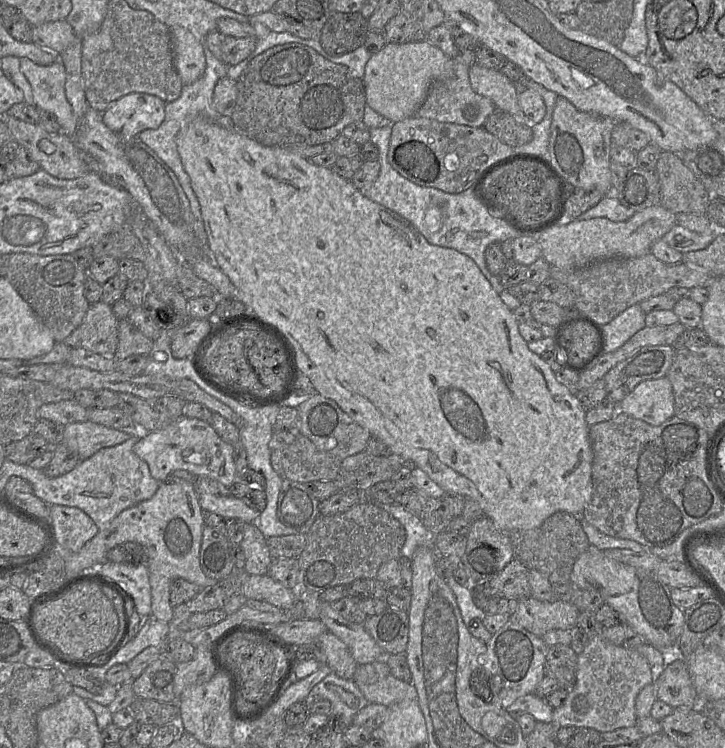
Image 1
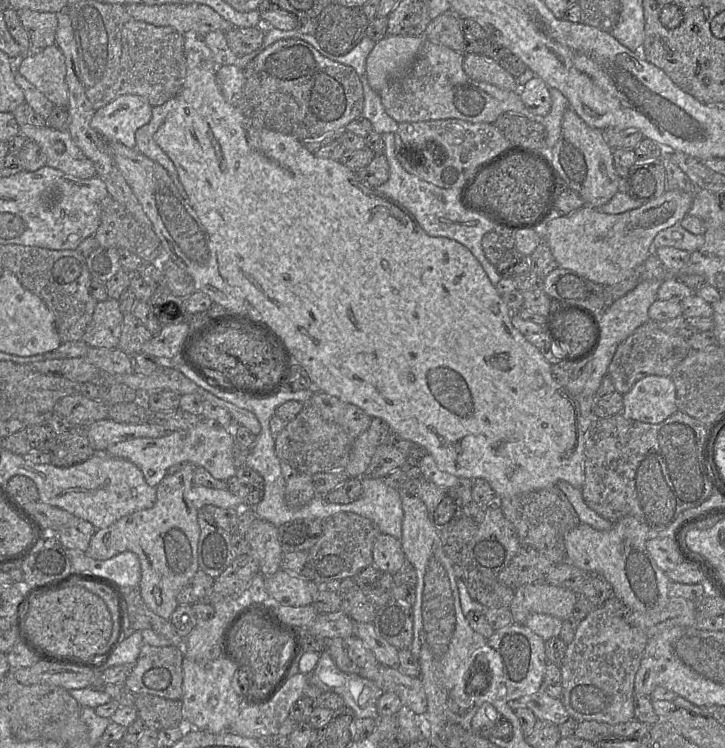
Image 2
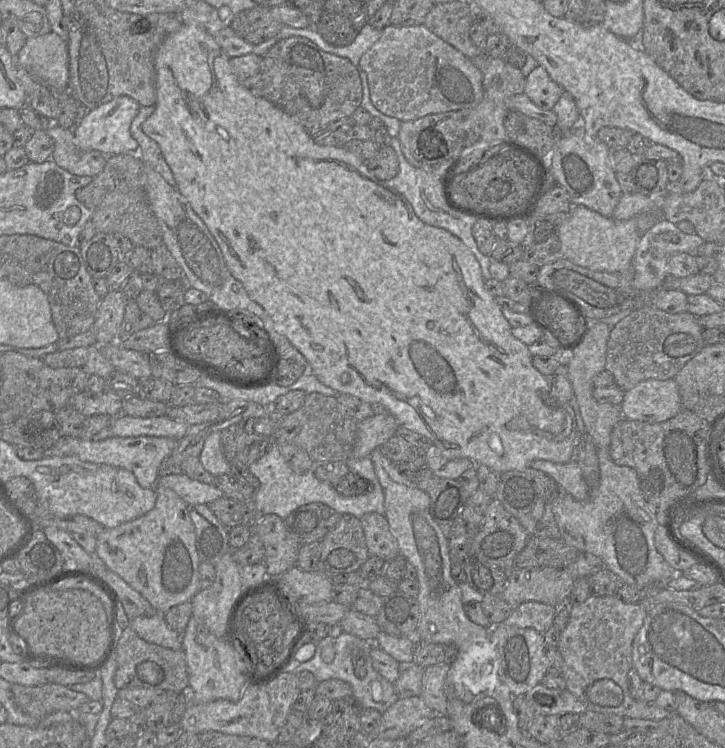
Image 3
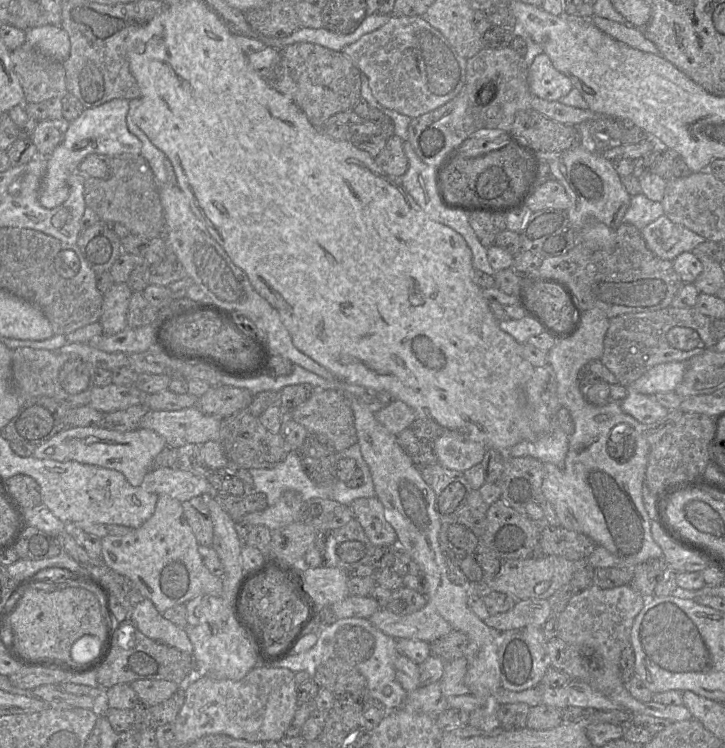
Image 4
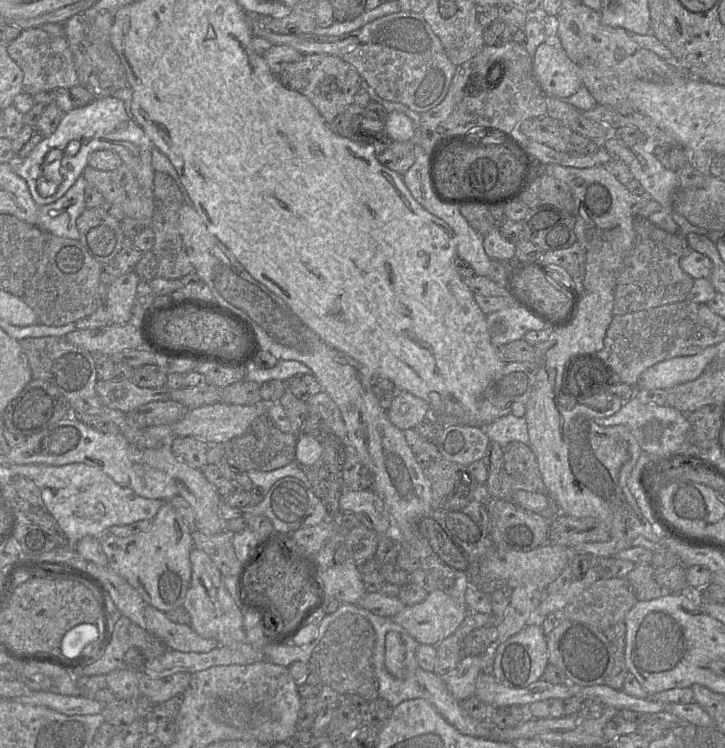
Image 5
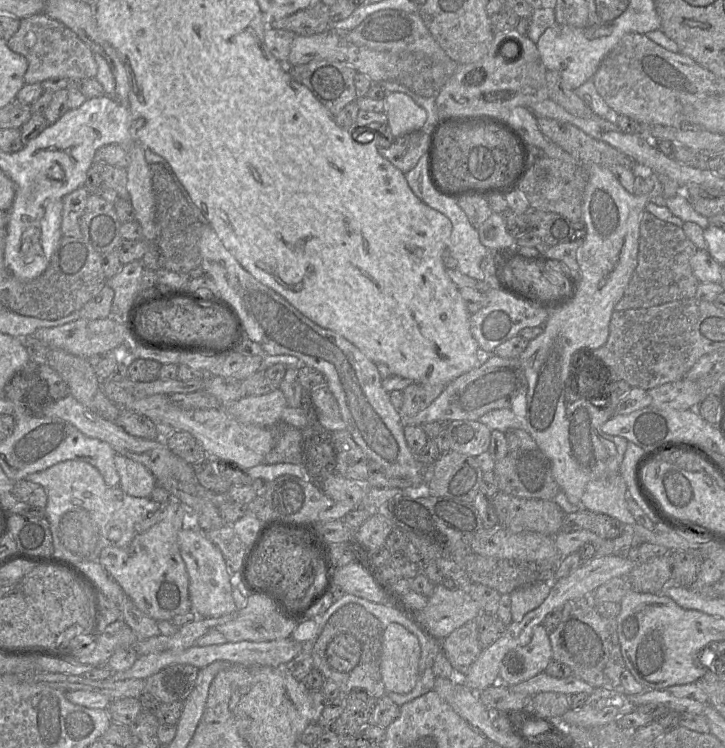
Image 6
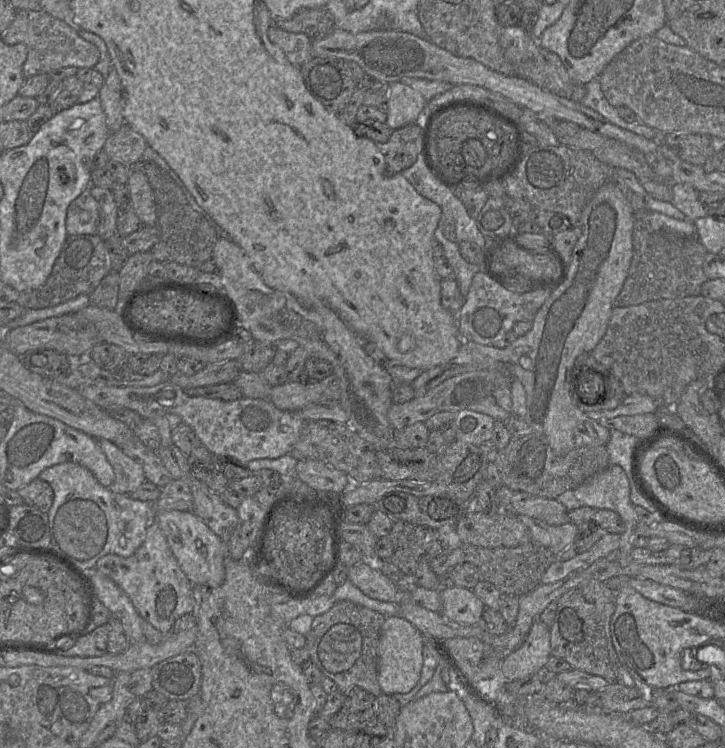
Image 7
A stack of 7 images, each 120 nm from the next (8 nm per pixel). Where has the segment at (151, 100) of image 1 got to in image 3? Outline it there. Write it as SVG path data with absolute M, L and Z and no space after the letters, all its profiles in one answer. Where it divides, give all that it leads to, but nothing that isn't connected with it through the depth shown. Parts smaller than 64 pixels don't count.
M119 96L87 111L81 121L73 128L75 143L83 151L99 151L104 155L138 154L139 144L132 137L130 126L139 111L140 105L128 96Z

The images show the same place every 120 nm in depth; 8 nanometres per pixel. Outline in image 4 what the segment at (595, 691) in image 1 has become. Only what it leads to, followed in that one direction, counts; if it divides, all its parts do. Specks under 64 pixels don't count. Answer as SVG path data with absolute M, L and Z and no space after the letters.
M629 584L611 589L601 589L590 585L585 590L574 593L565 609L557 616L557 637L572 646L589 646L597 654L598 668L587 682L620 707L634 714L645 714L670 721L693 718L684 705L664 705L654 701L641 702L628 692L621 678L620 659L624 648L630 642L633 622L645 604L645 598Z

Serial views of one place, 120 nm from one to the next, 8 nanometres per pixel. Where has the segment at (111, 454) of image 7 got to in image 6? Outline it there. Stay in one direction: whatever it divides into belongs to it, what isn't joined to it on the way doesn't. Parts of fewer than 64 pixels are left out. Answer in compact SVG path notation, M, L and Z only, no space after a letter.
M117 453L114 456L114 464L120 478L118 486L126 494L149 498L157 482L145 466Z

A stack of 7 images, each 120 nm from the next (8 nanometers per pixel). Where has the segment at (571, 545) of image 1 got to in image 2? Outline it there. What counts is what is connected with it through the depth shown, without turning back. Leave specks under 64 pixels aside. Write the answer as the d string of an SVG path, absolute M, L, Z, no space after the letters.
M556 485L500 498L498 505L514 526L521 546L531 546L539 550L555 565L566 560L565 537L580 521L566 495Z

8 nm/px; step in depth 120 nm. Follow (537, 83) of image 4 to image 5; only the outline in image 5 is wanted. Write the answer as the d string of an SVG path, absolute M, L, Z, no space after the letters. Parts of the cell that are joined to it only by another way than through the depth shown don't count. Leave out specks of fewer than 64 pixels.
M543 42L532 57L532 66L545 95L567 99L582 86L580 70L562 46Z

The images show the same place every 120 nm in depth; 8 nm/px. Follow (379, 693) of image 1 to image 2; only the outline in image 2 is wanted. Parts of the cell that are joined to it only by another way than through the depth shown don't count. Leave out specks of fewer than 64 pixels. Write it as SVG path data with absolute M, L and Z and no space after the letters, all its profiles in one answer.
M380 665L373 681L384 692L397 694L403 709L423 717L427 710L427 698L419 676L408 676L398 667Z

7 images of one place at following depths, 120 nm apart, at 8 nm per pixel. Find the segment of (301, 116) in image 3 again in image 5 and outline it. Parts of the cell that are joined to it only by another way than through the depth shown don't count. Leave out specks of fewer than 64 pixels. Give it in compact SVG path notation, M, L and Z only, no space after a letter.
M306 54L297 62L293 62L275 74L279 82L287 89L297 91L306 96L319 111L326 123L354 103L354 96L361 88L361 77L348 62L335 55Z

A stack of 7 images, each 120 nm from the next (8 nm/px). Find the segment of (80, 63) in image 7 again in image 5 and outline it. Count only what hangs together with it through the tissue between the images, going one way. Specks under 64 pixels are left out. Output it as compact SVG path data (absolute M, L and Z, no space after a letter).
M41 27L22 29L18 37L7 45L7 50L23 72L23 92L31 96L58 88L70 89L79 84L73 55L65 36L54 36Z

